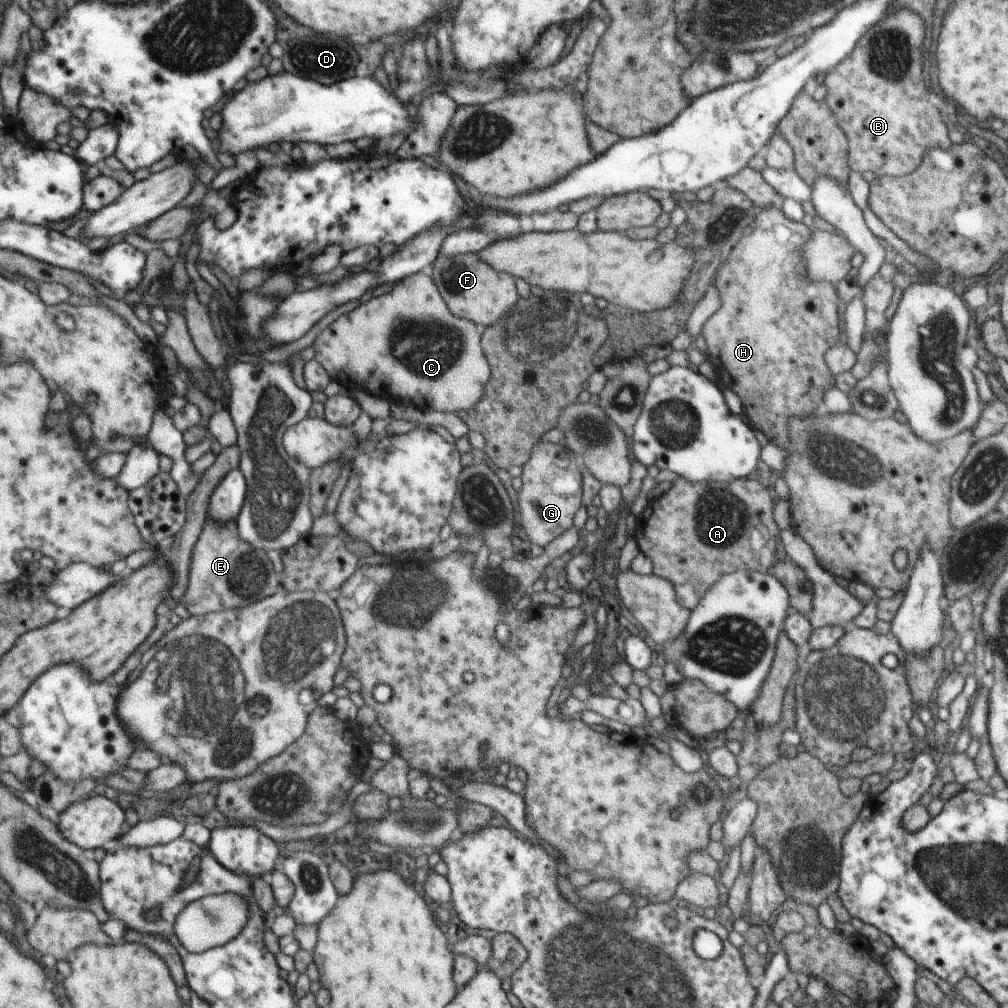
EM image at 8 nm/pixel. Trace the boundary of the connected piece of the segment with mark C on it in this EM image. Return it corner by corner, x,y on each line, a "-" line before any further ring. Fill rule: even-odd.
421,271
411,276
405,277
401,282
398,282
390,292
376,296
360,304
358,308
354,308
352,312
340,316
338,320
334,320
322,333
318,335
313,343
315,360
318,362
329,374
332,381
339,381
348,389
357,389
361,392
370,393
372,396
386,398
389,402
404,401
408,404
414,405
416,408
422,410
430,410
436,412
444,412
448,414
456,414
456,412
472,409
484,394
484,388
491,378
491,370
482,352
481,348
482,329
474,322
466,319
460,319
452,315
448,309
444,298
440,295
436,284
432,281
429,271

